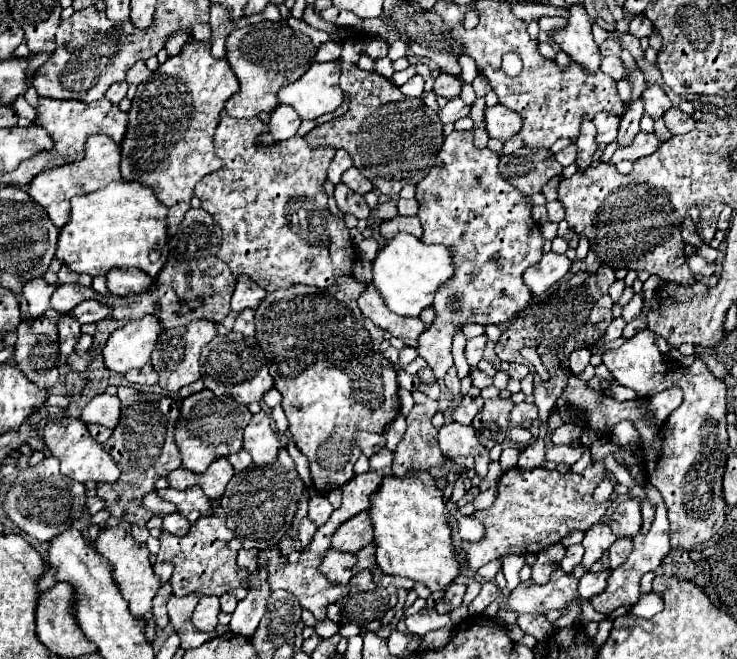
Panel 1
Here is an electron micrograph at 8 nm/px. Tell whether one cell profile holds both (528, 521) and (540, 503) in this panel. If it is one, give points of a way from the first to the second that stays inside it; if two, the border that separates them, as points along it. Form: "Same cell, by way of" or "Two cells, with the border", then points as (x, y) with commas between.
Same cell, by way of (530, 511)

